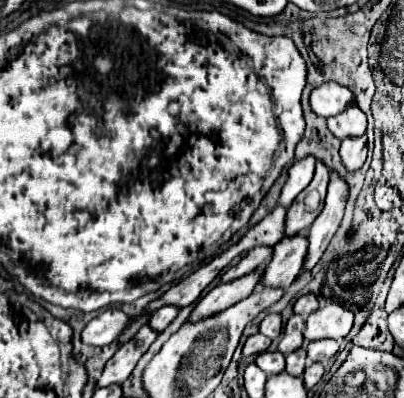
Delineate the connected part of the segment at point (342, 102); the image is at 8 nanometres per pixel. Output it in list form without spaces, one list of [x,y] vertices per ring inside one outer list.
[[[327,81],[311,91],[311,109],[319,117],[331,117],[345,109],[345,105],[353,99],[353,93],[335,81]]]

